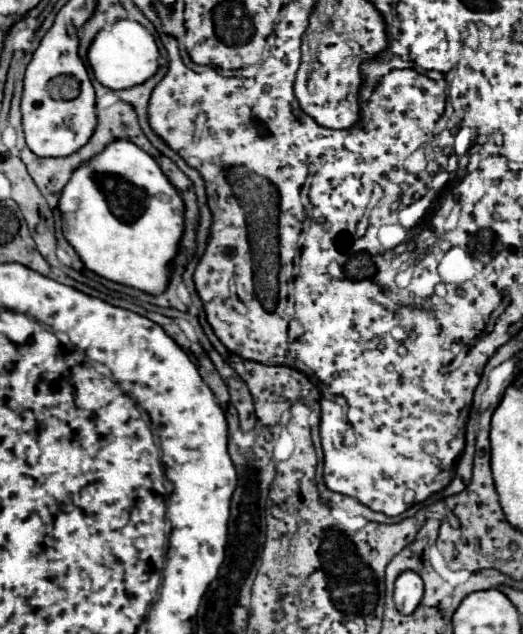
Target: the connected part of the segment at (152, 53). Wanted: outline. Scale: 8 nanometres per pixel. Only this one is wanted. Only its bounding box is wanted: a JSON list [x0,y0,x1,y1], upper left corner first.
[88,18,160,90]

